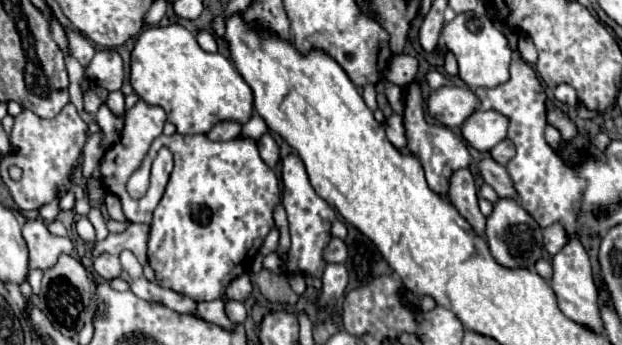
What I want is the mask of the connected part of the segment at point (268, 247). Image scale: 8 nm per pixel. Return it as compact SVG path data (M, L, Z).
M273 227L273 229L269 231L269 235L265 237L265 241L263 241L261 253L263 253L263 255L267 255L267 253L275 251L275 249L277 249L277 245L279 245L279 229L277 229L277 227Z

